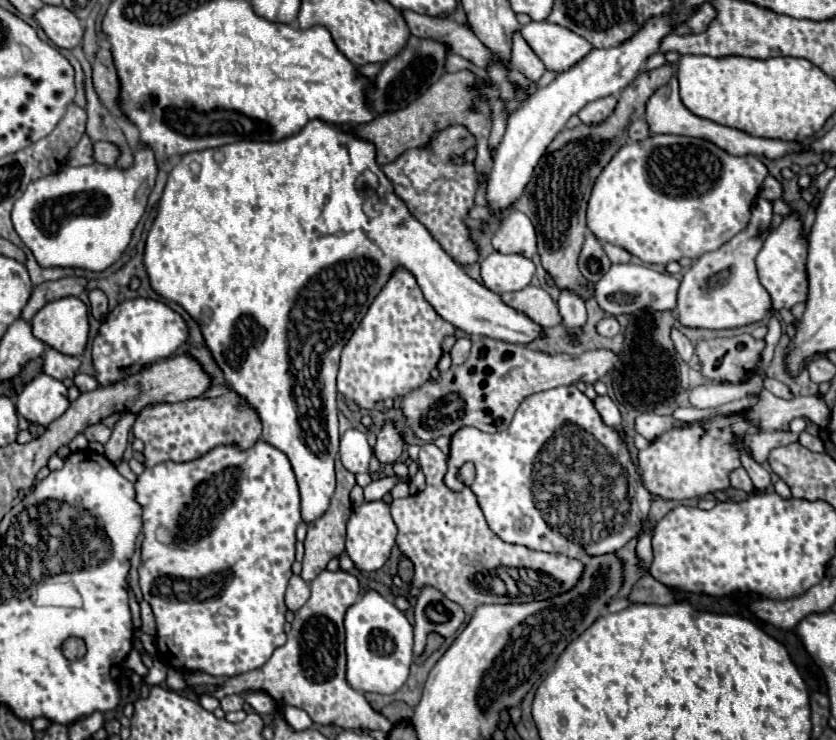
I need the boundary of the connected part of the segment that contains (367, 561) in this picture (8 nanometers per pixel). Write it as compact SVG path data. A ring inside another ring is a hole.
M381 500L377 502L367 502L367 504L361 504L353 510L349 522L347 522L347 542L345 542L345 552L347 556L351 558L353 566L361 572L375 572L379 570L393 546L395 546L395 536L397 536L397 526L391 518L391 512L389 512L389 506Z

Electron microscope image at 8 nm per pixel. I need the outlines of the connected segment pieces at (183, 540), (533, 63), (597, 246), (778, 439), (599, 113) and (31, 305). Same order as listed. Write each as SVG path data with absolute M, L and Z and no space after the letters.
M259 440L249 450L237 450L235 446L219 446L191 462L183 462L183 464L163 462L153 468L145 468L135 488L137 488L137 502L143 506L143 534L145 534L143 550L141 550L141 566L139 566L139 576L141 576L139 584L143 590L143 598L151 604L155 614L155 622L157 622L155 642L157 642L159 658L177 670L185 670L185 672L199 670L213 676L237 676L263 666L273 654L273 650L283 646L287 638L283 630L285 612L287 612L283 596L285 596L287 582L291 578L291 564L295 560L295 530L301 522L297 480L287 456L263 440Z
M521 34L513 36L513 52L511 52L511 64L517 72L521 72L525 78L537 83L545 72L545 64L537 58L537 54L529 48L529 44L521 38Z
M587 232L585 244L583 244L583 250L581 250L581 256L579 256L581 274L591 282L599 282L599 278L609 268L611 268L611 262L607 258L605 250L601 248L601 242L591 232Z
M795 418L791 422L791 430L789 432L759 432L755 436L747 436L745 442L747 442L747 448L751 448L753 460L763 464L773 448L797 442L797 438L803 432L803 428L805 428L805 420L803 418Z
M605 96L605 98L593 100L587 106L583 106L577 116L585 124L599 124L601 120L605 120L615 110L615 104L617 104L617 98L615 96Z
M59 278L59 280L39 284L33 290L27 306L23 308L23 318L31 320L37 314L37 310L51 300L65 298L65 296L79 296L85 290L85 286L87 286L85 278Z

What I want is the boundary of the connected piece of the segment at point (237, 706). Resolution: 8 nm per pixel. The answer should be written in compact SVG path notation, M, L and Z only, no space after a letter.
M233 694L233 696L225 696L225 698L221 698L221 708L225 710L225 712L231 712L231 710L241 710L243 708L243 698L239 696L239 694Z

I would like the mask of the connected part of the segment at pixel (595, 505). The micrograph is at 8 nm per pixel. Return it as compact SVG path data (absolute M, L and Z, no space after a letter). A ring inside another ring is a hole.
M559 386L559 388L551 388L551 390L543 390L539 394L527 396L519 404L511 426L505 432L501 432L501 434L499 432L497 434L479 432L477 428L461 428L459 432L455 432L455 436L451 436L451 452L449 452L449 462L447 462L447 474L443 478L443 482L447 484L447 488L451 488L453 492L461 492L463 490L463 484L457 480L457 470L465 462L469 462L469 460L477 468L477 476L475 476L475 482L471 484L471 492L475 494L475 498L479 502L479 508L485 514L485 520L487 520L489 528L503 542L521 544L521 546L527 546L531 550L565 554L569 558L585 558L585 556L601 556L601 554L607 554L607 552L617 552L619 548L623 548L629 540L633 540L641 532L643 522L647 520L647 514L649 514L651 500L653 500L651 492L647 492L647 488L643 488L643 482L639 480L637 466L633 464L631 452L629 452L627 444L623 442L623 438L619 436L619 432L615 428L607 428L607 424L603 424L603 418L595 410L593 402L577 386Z

